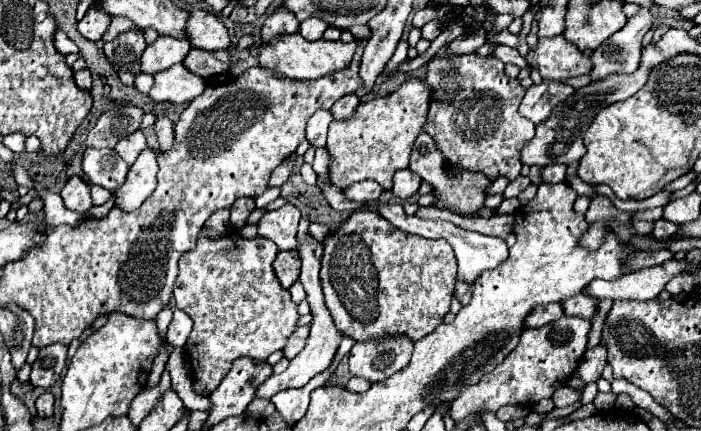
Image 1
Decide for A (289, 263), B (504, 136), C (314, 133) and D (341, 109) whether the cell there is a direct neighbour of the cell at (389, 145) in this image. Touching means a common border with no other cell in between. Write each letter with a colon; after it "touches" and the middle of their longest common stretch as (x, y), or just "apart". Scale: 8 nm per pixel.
A: apart
B: touches (429, 104)
C: touches (327, 132)
D: touches (348, 116)

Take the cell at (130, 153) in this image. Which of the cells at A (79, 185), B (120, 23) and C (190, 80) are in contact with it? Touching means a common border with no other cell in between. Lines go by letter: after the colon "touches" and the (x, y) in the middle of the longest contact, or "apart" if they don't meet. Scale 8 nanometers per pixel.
A: apart
B: apart
C: apart

